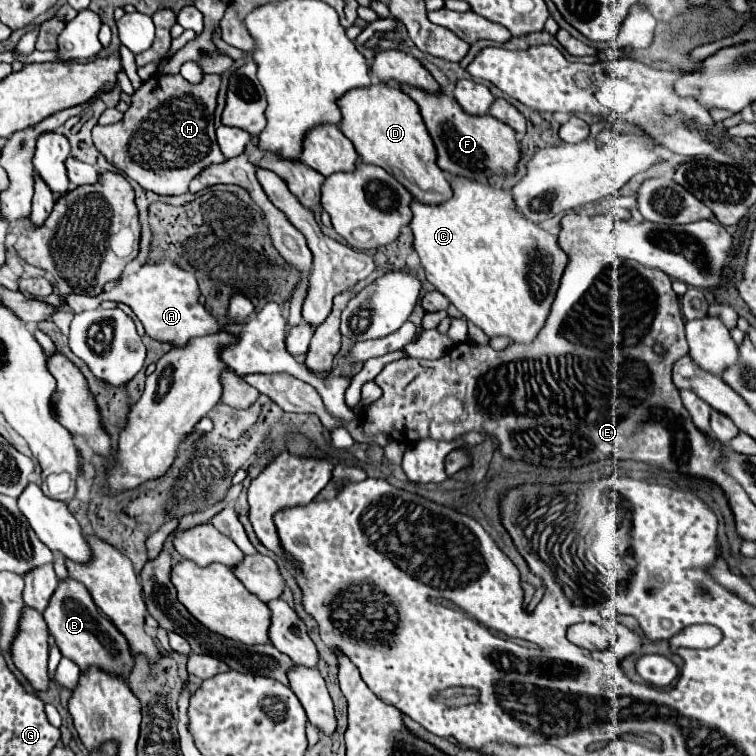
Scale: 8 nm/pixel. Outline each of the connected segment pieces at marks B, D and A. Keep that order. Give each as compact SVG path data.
M73 578L61 580L59 586L55 588L43 616L49 626L49 634L55 638L61 654L65 658L73 660L79 668L85 670L95 664L97 668L103 668L109 672L113 670L113 674L131 674L135 662L129 652L127 640L109 622L109 618L105 618L105 614L101 614L97 610L95 602L91 600L85 586L81 586L81 582L77 582Z
M385 82L371 84L369 88L353 88L345 92L339 102L341 122L339 128L353 142L357 154L367 164L377 164L393 174L415 200L423 204L445 202L453 190L445 180L445 172L437 166L433 140L421 120L417 104L399 90L399 86L385 86Z
M169 260L143 264L139 272L121 276L117 280L117 286L105 292L107 300L127 304L135 312L147 336L151 336L157 342L167 342L173 348L185 346L191 338L209 336L219 330L225 330L225 324L219 324L205 310L205 306L199 302L199 296L201 292L199 292L195 274L181 270L175 262L169 262Z

